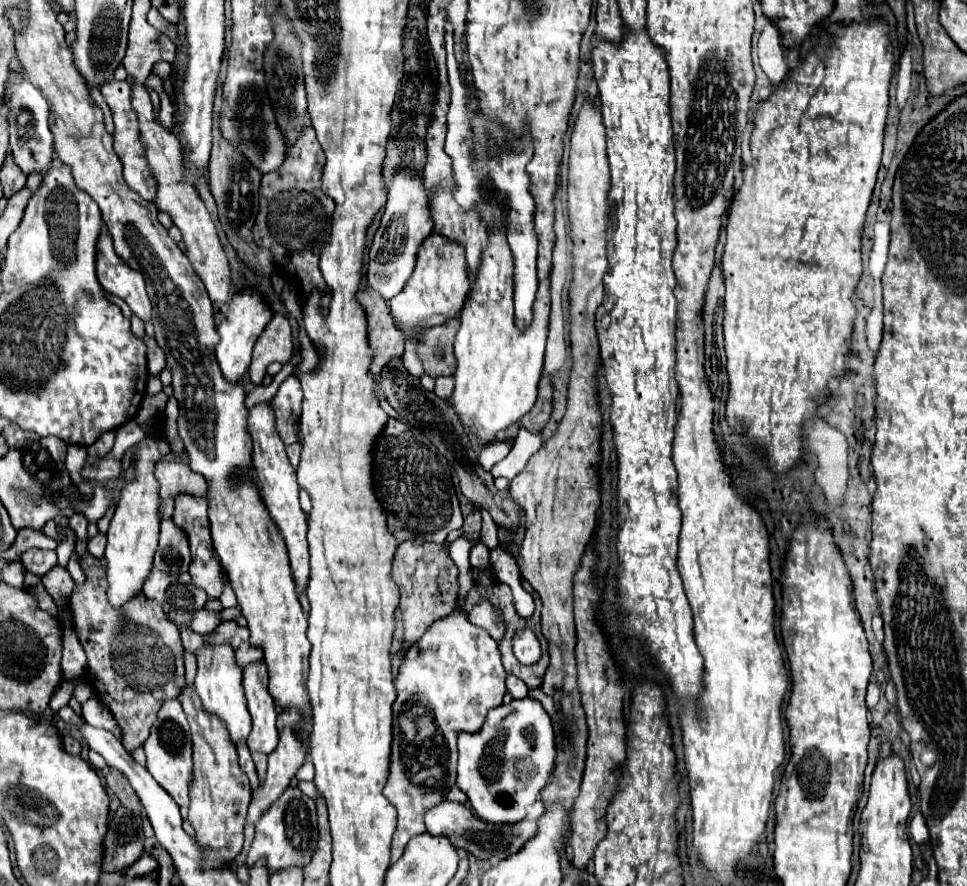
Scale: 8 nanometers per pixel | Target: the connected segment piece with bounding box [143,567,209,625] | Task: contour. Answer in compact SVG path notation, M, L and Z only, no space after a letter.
M151 569L143 593L149 599L159 601L165 605L165 613L177 625L191 625L191 617L197 609L207 603L207 593L193 585L189 573L181 575L167 575L159 569Z

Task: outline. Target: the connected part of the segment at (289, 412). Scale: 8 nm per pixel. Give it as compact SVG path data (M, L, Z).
M291 375L279 386L271 400L277 433L285 445L297 443L297 421L301 417L302 399L300 382L296 376Z

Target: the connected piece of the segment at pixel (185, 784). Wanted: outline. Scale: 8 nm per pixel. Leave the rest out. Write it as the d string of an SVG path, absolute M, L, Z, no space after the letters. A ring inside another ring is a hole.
M169 699L157 711L157 721L151 727L151 735L145 741L147 755L147 771L153 779L175 799L179 807L189 805L189 781L191 781L191 735L189 723L183 715L179 699Z

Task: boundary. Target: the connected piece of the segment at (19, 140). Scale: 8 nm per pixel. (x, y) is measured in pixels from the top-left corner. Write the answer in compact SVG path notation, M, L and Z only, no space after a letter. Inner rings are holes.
M19 75L19 83L11 83L11 103L9 103L9 119L11 119L11 155L15 165L29 177L33 173L47 173L53 159L53 135L47 125L49 107L39 89L35 89L25 75Z

